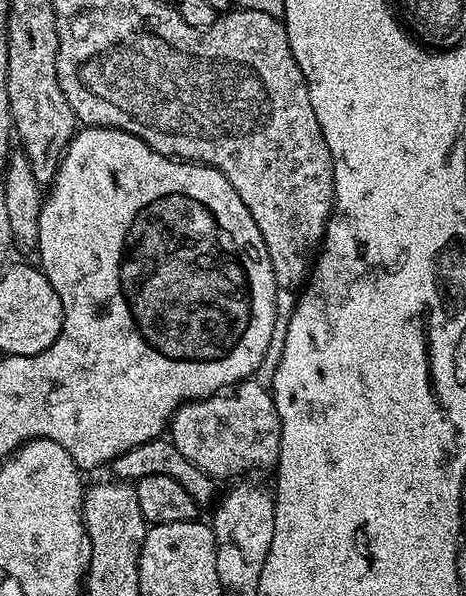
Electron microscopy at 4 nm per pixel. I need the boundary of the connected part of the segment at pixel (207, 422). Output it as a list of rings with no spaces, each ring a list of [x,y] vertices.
[[[248,379],[240,381],[230,392],[224,391],[214,397],[204,397],[201,401],[180,405],[169,422],[170,441],[177,447],[177,451],[181,451],[181,455],[185,455],[185,459],[189,459],[189,463],[201,467],[201,471],[216,479],[239,479],[250,474],[247,473],[250,469],[274,470],[281,451],[281,419],[277,415],[274,396],[264,386],[263,389],[255,379]]]

